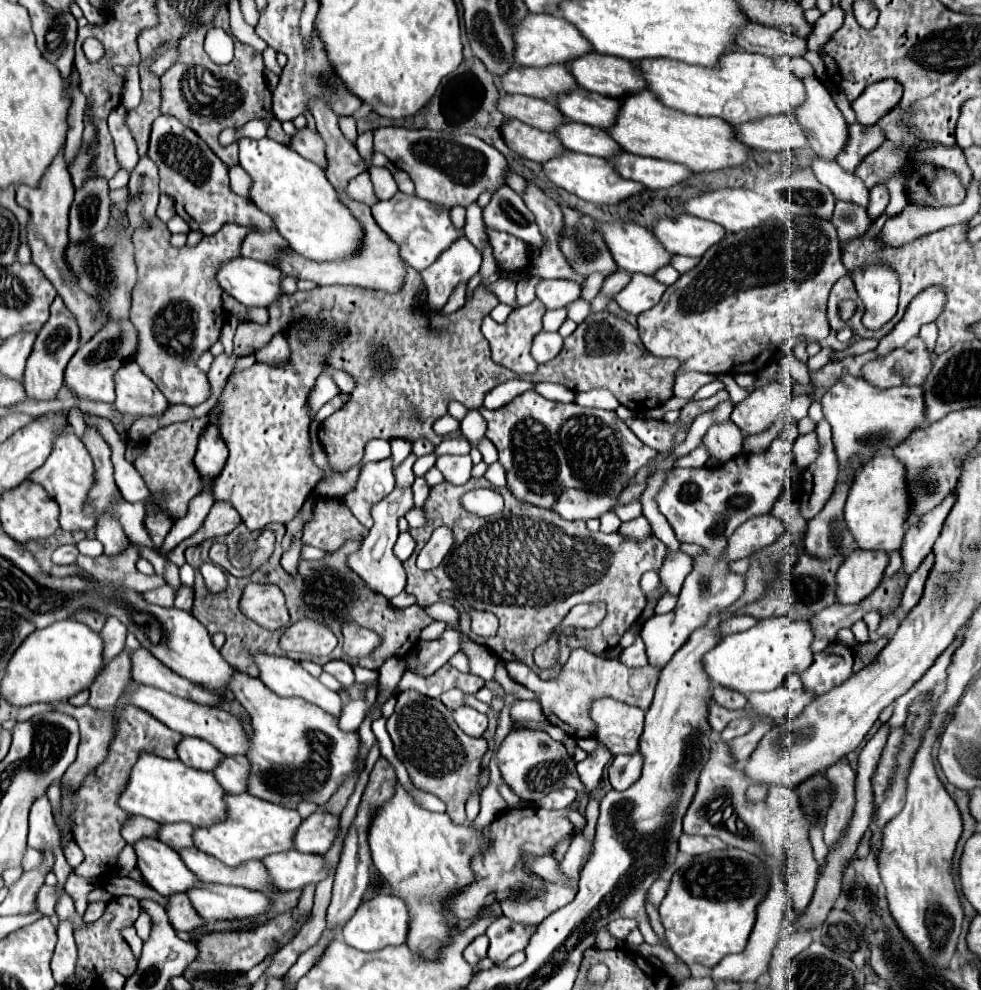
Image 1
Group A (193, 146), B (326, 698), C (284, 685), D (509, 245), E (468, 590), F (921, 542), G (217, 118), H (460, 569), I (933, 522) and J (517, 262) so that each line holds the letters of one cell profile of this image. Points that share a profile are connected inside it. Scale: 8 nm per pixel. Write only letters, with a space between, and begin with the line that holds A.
A
B C
D J
E H
F I
G

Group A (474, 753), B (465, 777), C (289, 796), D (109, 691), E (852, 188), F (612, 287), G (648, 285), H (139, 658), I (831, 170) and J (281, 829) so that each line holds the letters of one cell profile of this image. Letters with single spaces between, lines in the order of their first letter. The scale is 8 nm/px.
A B
C
D
E I
F
G
H
J

